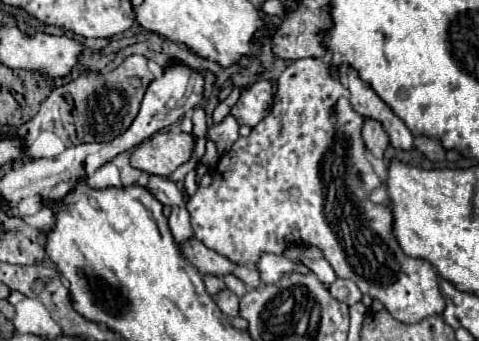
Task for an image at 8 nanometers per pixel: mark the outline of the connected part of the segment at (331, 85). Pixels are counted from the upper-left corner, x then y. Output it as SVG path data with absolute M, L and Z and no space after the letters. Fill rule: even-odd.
M296 59L278 79L270 113L252 127L248 137L238 137L212 171L212 183L198 187L188 199L194 237L234 263L254 267L264 253L282 255L286 247L304 243L320 247L338 277L350 279L364 295L382 301L394 319L418 323L430 315L444 313L440 281L432 265L424 259L404 255L392 235L392 213L384 205L370 201L374 187L382 185L372 165L364 157L360 137L364 119L352 109L350 93L340 81L338 69L324 59Z

